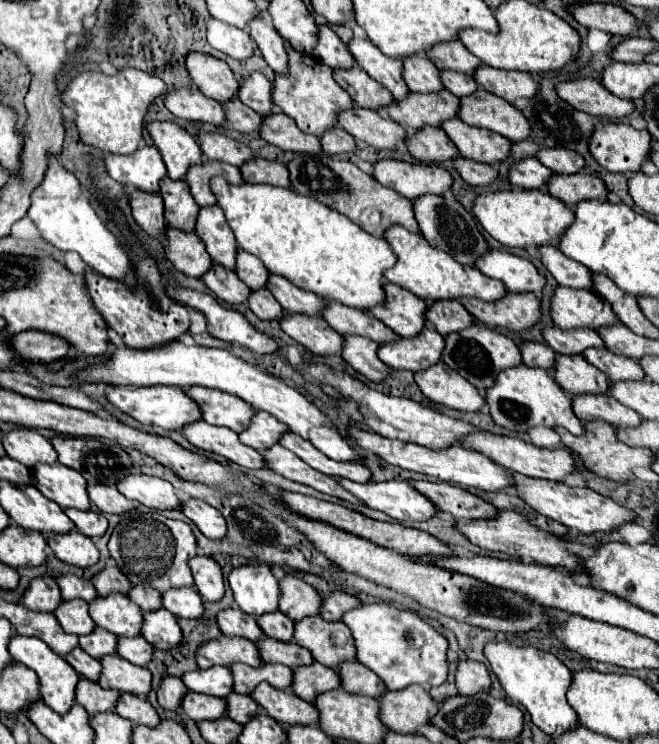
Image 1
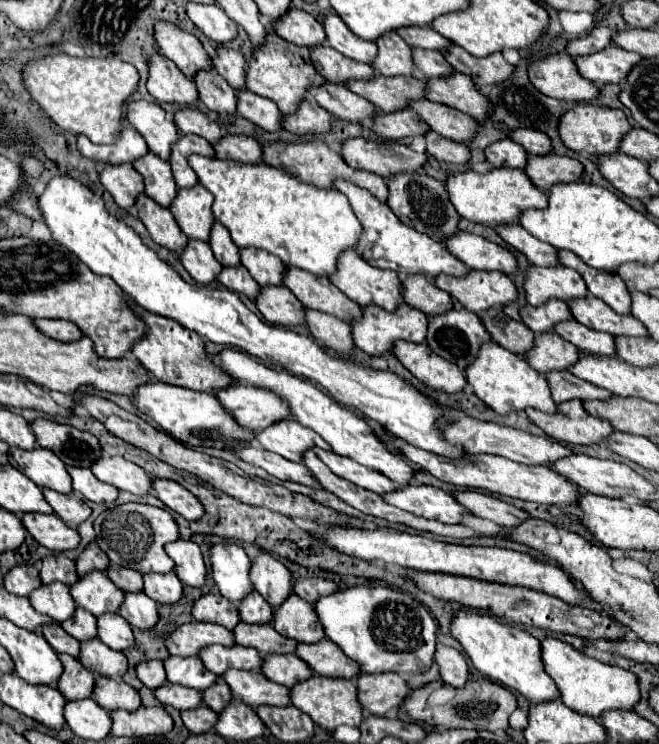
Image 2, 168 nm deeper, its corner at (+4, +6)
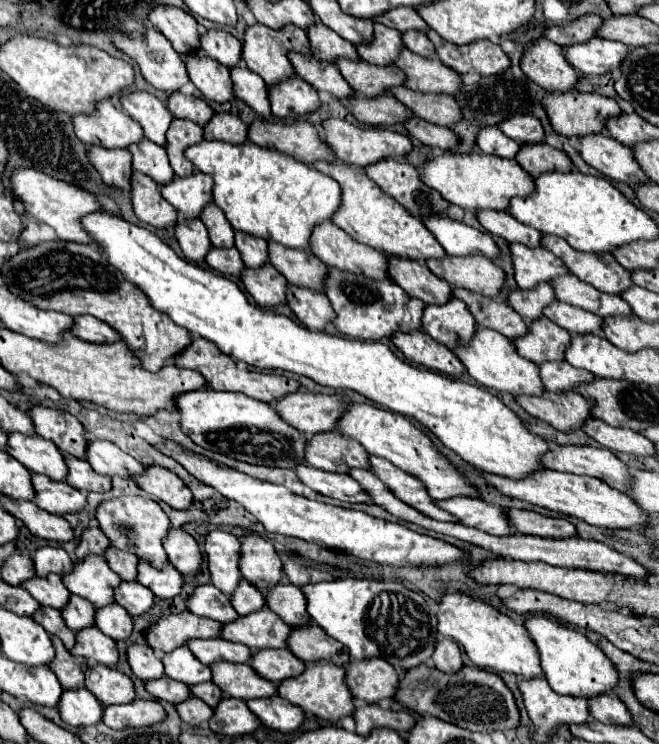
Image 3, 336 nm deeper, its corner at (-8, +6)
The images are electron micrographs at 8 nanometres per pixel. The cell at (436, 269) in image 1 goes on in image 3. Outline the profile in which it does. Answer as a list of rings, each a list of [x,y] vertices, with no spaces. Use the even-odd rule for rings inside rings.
[[[316,162],[316,170],[332,176],[340,188],[342,188],[342,206],[332,218],[336,226],[340,226],[344,232],[348,232],[356,242],[366,244],[386,256],[396,256],[396,258],[408,258],[408,260],[418,260],[426,262],[430,258],[446,258],[444,248],[440,242],[432,236],[432,232],[426,230],[424,222],[420,218],[410,216],[394,198],[384,194],[376,182],[372,182],[366,174],[360,174],[354,166],[348,166],[344,162]]]

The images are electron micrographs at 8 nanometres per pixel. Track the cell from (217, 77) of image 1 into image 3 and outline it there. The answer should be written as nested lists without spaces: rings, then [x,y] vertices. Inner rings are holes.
[[[156,6],[148,20],[172,42],[178,54],[190,54],[200,48],[200,34],[196,30],[196,20],[182,8]]]

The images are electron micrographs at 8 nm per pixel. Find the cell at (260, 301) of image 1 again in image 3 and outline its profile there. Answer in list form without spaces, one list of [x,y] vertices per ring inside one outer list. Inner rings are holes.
[[[212,248],[206,256],[206,264],[220,272],[220,274],[228,274],[228,276],[240,276],[246,268],[246,264],[242,262],[240,252],[236,252],[236,248]]]

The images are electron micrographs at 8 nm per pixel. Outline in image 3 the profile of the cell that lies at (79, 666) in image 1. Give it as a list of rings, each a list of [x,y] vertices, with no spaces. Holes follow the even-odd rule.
[[[42,606],[40,612],[36,612],[32,618],[34,618],[40,626],[44,626],[48,634],[58,636],[58,638],[64,642],[66,648],[74,648],[74,644],[76,644],[76,642],[74,642],[74,640],[76,640],[76,634],[64,624],[64,618],[62,618],[62,614],[60,614],[58,610],[52,610],[52,608]]]

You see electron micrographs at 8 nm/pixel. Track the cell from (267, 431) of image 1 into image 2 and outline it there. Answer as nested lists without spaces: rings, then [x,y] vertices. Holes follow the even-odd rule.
[[[282,420],[266,430],[256,432],[256,440],[270,452],[280,454],[286,460],[292,462],[302,462],[304,452],[308,448],[324,448],[330,450],[330,444],[324,442],[316,432],[308,430],[306,426],[298,424],[296,420]]]

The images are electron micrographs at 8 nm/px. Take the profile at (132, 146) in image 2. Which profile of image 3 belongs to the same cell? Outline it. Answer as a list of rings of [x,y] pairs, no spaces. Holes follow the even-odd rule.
[[[102,100],[92,116],[74,116],[76,136],[86,146],[102,146],[108,150],[128,148],[144,138],[144,130],[126,112],[118,110],[110,100]]]

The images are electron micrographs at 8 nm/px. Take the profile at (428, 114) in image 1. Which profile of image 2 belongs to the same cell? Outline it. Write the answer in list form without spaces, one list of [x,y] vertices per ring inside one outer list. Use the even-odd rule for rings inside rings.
[[[374,76],[372,80],[348,80],[346,88],[366,98],[382,112],[408,108],[410,100],[424,98],[424,82],[412,76]]]

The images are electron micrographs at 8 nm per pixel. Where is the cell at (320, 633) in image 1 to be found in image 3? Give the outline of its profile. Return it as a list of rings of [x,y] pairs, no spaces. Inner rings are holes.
[[[286,580],[266,592],[266,606],[292,628],[314,624],[312,618],[308,618],[306,604],[308,602],[304,600],[304,592],[298,586],[288,584]]]

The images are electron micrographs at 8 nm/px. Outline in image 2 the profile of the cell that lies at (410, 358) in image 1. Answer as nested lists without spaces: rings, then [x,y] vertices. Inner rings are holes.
[[[402,302],[394,312],[388,312],[388,310],[378,308],[378,306],[364,306],[362,316],[358,320],[352,320],[350,324],[352,324],[354,344],[358,348],[362,348],[366,354],[378,356],[378,354],[388,352],[398,338],[406,340],[406,342],[416,342],[416,344],[424,342],[426,328],[428,328],[428,316]]]

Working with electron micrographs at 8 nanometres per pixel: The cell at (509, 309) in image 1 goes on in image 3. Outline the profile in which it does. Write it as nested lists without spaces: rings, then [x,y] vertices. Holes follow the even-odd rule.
[[[446,256],[444,260],[428,260],[428,268],[454,288],[464,288],[488,298],[500,294],[506,274],[484,256]]]

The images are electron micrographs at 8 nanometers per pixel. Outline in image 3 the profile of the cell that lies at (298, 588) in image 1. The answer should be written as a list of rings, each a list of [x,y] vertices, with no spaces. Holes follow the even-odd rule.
[[[250,534],[242,540],[240,570],[242,576],[262,592],[274,588],[284,578],[282,562],[276,548],[256,534]]]

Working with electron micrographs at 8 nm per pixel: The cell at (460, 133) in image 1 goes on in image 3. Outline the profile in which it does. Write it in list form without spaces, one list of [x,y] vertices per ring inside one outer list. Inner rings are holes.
[[[406,86],[392,88],[392,94],[426,122],[432,122],[432,124],[438,124],[444,128],[452,128],[452,124],[456,120],[460,120],[460,106],[456,104],[454,96],[422,94],[422,92],[414,92]]]

